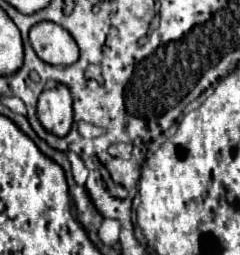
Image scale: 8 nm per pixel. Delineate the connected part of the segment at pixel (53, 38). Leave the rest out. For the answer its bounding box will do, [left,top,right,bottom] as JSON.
[30,21,80,65]

